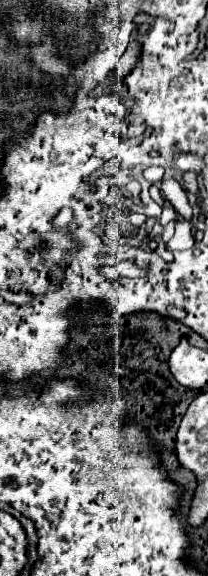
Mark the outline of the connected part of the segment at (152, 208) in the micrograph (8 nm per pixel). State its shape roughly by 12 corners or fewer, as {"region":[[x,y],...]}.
{"region":[[142,189],[140,204],[133,205],[132,212],[148,218],[160,215],[163,205],[150,196],[149,189]]}

